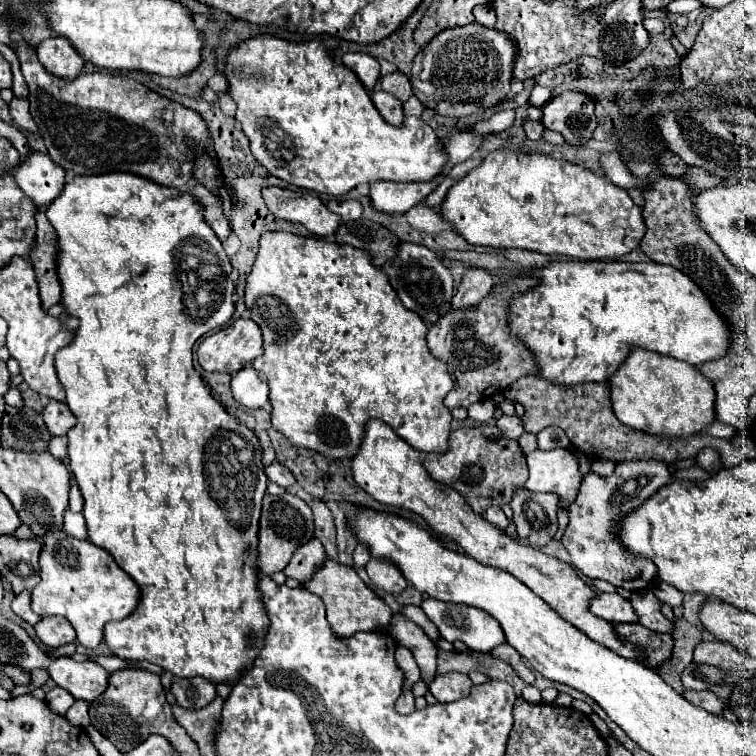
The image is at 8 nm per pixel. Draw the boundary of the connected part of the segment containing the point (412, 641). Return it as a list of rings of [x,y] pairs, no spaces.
[[[394,613],[388,627],[390,627],[390,635],[398,641],[398,645],[404,645],[414,653],[422,679],[430,683],[436,675],[436,645],[416,623],[412,623],[402,613]]]

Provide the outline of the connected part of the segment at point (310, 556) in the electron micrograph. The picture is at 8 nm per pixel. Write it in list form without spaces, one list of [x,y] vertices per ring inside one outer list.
[[[312,539],[304,543],[300,549],[296,549],[292,561],[284,569],[286,577],[294,577],[300,583],[312,579],[312,575],[324,565],[326,561],[326,551],[318,539]]]

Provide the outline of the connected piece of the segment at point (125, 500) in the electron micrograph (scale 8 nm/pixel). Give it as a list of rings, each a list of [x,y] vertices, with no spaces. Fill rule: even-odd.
[[[104,173],[92,177],[80,177],[80,175],[74,177],[70,183],[66,183],[62,195],[56,201],[52,201],[52,205],[46,209],[46,217],[50,219],[52,227],[58,231],[58,245],[60,245],[58,279],[62,283],[62,303],[70,315],[80,319],[80,327],[76,331],[74,341],[56,353],[56,373],[66,391],[66,403],[78,419],[78,423],[68,431],[70,471],[74,473],[84,497],[82,515],[86,517],[88,539],[94,545],[104,547],[114,557],[114,561],[140,587],[140,601],[136,605],[138,609],[134,609],[134,613],[130,613],[120,621],[110,621],[104,627],[104,641],[108,649],[120,659],[150,661],[170,671],[172,675],[184,679],[192,679],[200,675],[212,681],[214,685],[218,683],[232,685],[252,667],[254,659],[258,657],[264,645],[264,637],[270,627],[268,613],[262,603],[262,593],[258,589],[260,577],[256,565],[256,557],[258,557],[256,533],[258,533],[262,497],[266,493],[266,475],[264,475],[262,449],[258,437],[246,425],[238,423],[234,417],[226,413],[222,403],[210,395],[210,387],[196,373],[192,365],[192,345],[202,335],[226,325],[234,311],[208,311],[206,307],[194,307],[186,311],[186,303],[182,303],[182,283],[184,283],[182,275],[184,275],[186,245],[190,245],[190,241],[206,241],[212,245],[212,249],[218,255],[224,255],[222,243],[206,225],[200,205],[196,205],[196,201],[188,193],[180,193],[178,189],[170,189],[164,185],[152,185],[152,181],[132,173]],[[212,497],[228,497],[228,501],[232,503],[220,505]]]

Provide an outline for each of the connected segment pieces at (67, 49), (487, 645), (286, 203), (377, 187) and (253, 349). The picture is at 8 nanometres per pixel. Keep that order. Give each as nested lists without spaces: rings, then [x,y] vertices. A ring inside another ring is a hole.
[[[52,37],[42,41],[38,47],[38,59],[40,63],[50,71],[56,73],[62,79],[78,77],[84,67],[84,59],[76,49],[72,49],[72,43],[64,37]]]
[[[432,597],[424,599],[422,605],[424,613],[428,615],[428,619],[438,627],[440,635],[454,643],[454,641],[462,641],[466,643],[472,651],[476,653],[490,653],[494,647],[506,643],[504,641],[504,631],[500,629],[498,621],[490,615],[490,613],[484,613],[482,609],[472,609],[470,605],[452,605],[452,603],[444,603],[444,601],[436,601]]]
[[[264,187],[262,197],[276,217],[300,223],[310,233],[326,237],[332,235],[340,223],[340,217],[336,217],[336,213],[332,213],[318,197],[310,193],[306,195],[280,187]]]
[[[376,181],[370,185],[370,203],[376,211],[384,215],[402,215],[414,205],[422,203],[434,189],[438,181],[430,183],[388,183]]]
[[[236,319],[218,333],[208,335],[196,355],[204,371],[234,375],[262,355],[262,333],[254,321]]]

